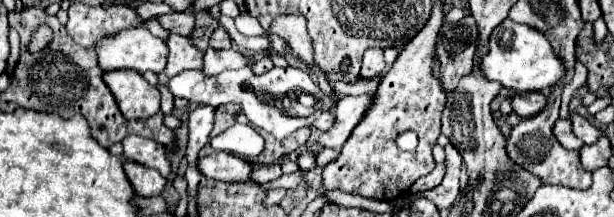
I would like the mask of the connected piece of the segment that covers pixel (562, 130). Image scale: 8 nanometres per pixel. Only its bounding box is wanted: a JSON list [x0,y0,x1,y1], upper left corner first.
[552,118,584,150]

